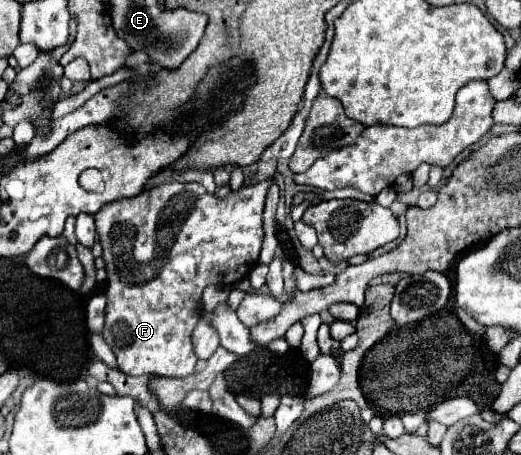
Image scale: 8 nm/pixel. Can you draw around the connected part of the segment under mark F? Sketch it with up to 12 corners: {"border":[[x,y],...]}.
{"border":[[272,179],[164,183],[94,215],[104,341],[188,377],[208,285],[258,263]]}

